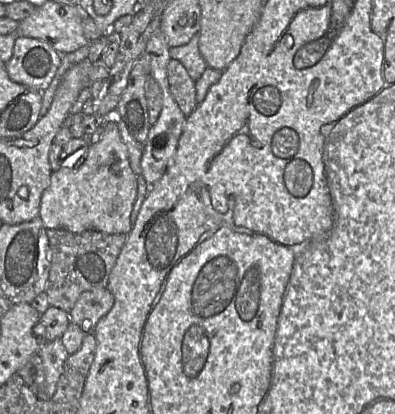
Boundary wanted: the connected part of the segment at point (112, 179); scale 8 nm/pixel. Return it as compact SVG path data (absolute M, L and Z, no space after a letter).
M105 123L101 140L89 145L87 158L80 166L52 172L50 184L42 194L39 217L46 229L128 234L132 229L130 216L137 197L137 182L117 123Z

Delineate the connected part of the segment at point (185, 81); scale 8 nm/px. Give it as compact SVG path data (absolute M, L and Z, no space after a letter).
M175 59L167 65L167 78L170 91L183 114L188 117L197 107L195 81L185 67Z

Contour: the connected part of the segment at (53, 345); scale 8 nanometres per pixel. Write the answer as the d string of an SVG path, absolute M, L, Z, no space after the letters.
M61 339L40 344L38 354L44 365L47 394L49 397L53 397L56 392L57 382L63 373L64 363L69 354Z

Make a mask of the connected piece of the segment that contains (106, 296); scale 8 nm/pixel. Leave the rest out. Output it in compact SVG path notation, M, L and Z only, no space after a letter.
M108 288L83 292L69 313L72 323L78 325L85 334L92 334L99 320L105 316L114 305L114 296Z

